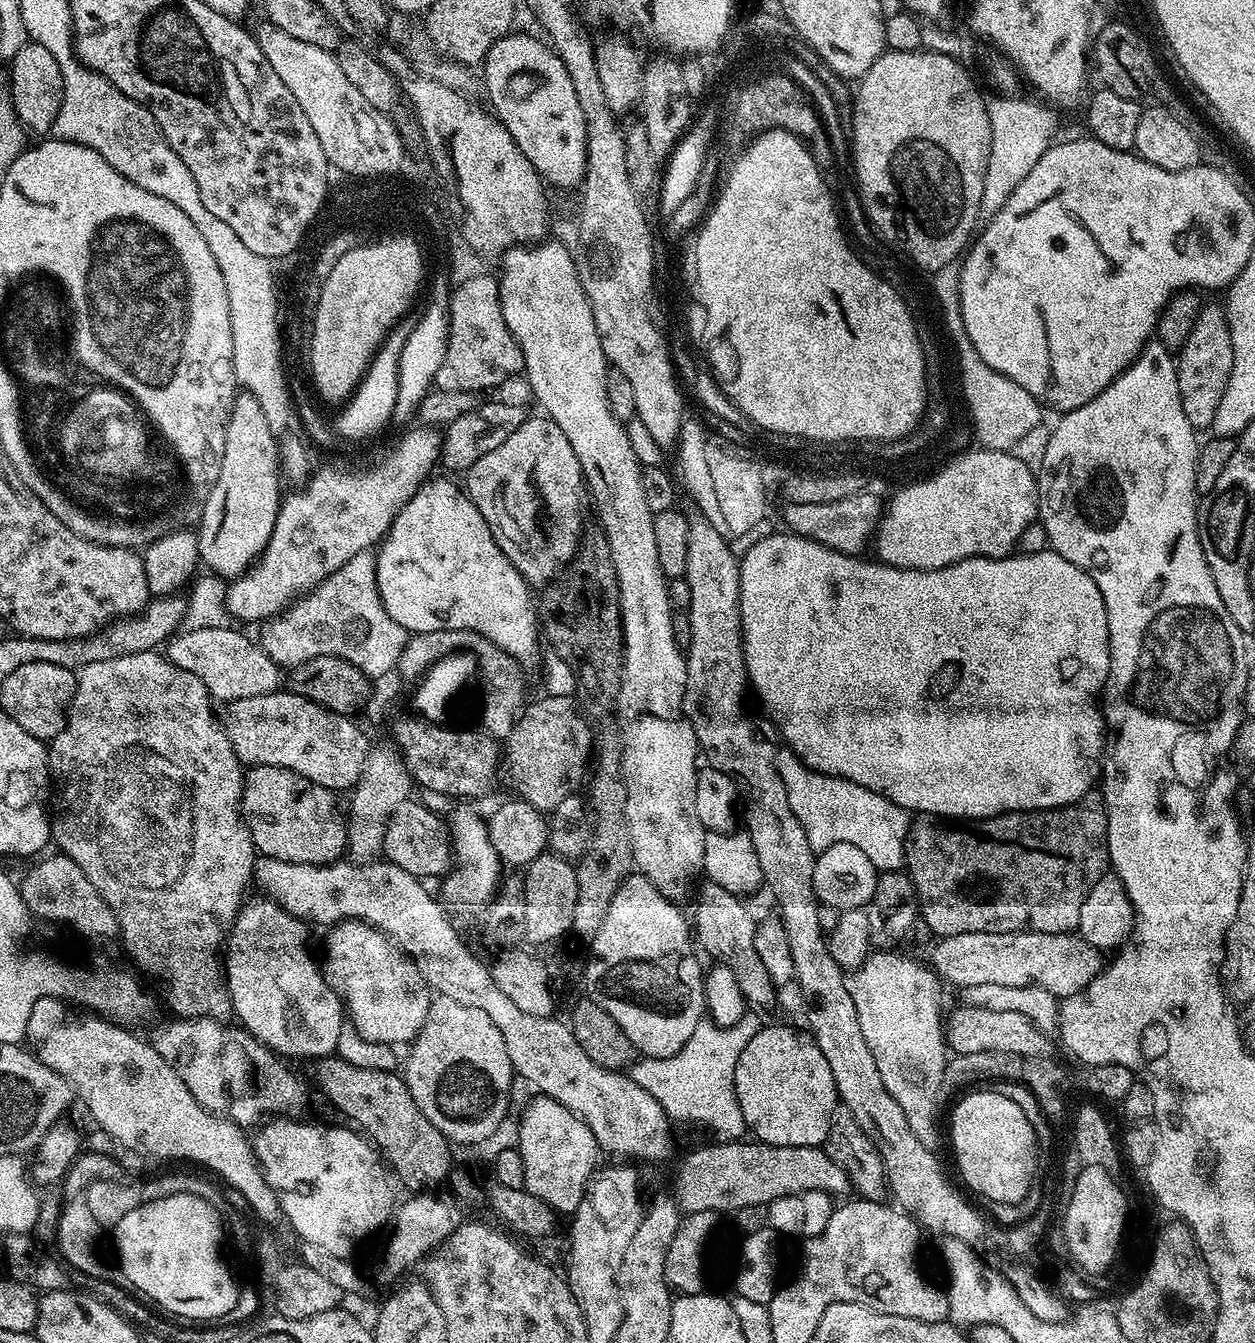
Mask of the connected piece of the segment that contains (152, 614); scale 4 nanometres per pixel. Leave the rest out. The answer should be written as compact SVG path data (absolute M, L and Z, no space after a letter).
M183 595L157 596L149 599L143 612L135 616L122 616L91 632L89 636L79 636L69 640L46 640L44 662L79 670L90 666L90 662L106 662L110 658L122 658L139 652L151 652L167 645L173 636L181 631L186 614L187 599Z

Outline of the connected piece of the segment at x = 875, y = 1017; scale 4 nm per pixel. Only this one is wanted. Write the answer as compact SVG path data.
M869 951L863 964L847 977L848 993L850 998L854 1000L854 1010L858 1012L858 1022L862 1026L862 1034L866 1038L866 1046L870 1046L870 1054L874 1054L874 1062L878 1062L878 1074L882 1074L882 1086L890 1094L890 1098L894 1098L894 1102L898 1102L898 1106L902 1106L902 1114L906 1114L906 1122L910 1122L910 1130L914 1130L914 1138L918 1138L918 1142L922 1142L922 1146L936 1150L939 1149L938 1146L940 1144L940 1132L936 1129L936 1115L939 1114L940 1108L936 1105L936 1100L938 1101L940 1096L942 1074L946 1070L950 1059L950 1049L946 1043L946 1032L942 1027L942 1012L940 1016L940 987L942 987L942 984L936 973L923 963L920 965L916 961L911 960L910 957L903 956L900 952L876 951Z

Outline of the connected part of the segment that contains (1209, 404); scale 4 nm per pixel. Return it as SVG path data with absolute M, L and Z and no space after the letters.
M1205 303L1186 342L1178 350L1176 360L1178 394L1182 398L1182 410L1186 410L1186 418L1190 418L1193 428L1211 429L1214 414L1218 414L1218 406L1222 403L1222 394L1226 394L1233 364L1234 352L1230 342L1227 311L1221 305L1219 308L1216 304Z

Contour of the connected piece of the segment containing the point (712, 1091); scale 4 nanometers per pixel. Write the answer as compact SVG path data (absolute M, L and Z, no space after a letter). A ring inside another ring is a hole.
M693 1036L678 1054L670 1058L655 1060L653 1056L645 1056L637 1059L630 1068L632 1080L649 1092L663 1106L666 1115L676 1122L691 1122L696 1116L696 1106L710 1104L720 1094L726 1094L726 1098L736 1097L734 1070L744 1049L744 1040L738 1038L725 1044L704 1044L702 1036Z

